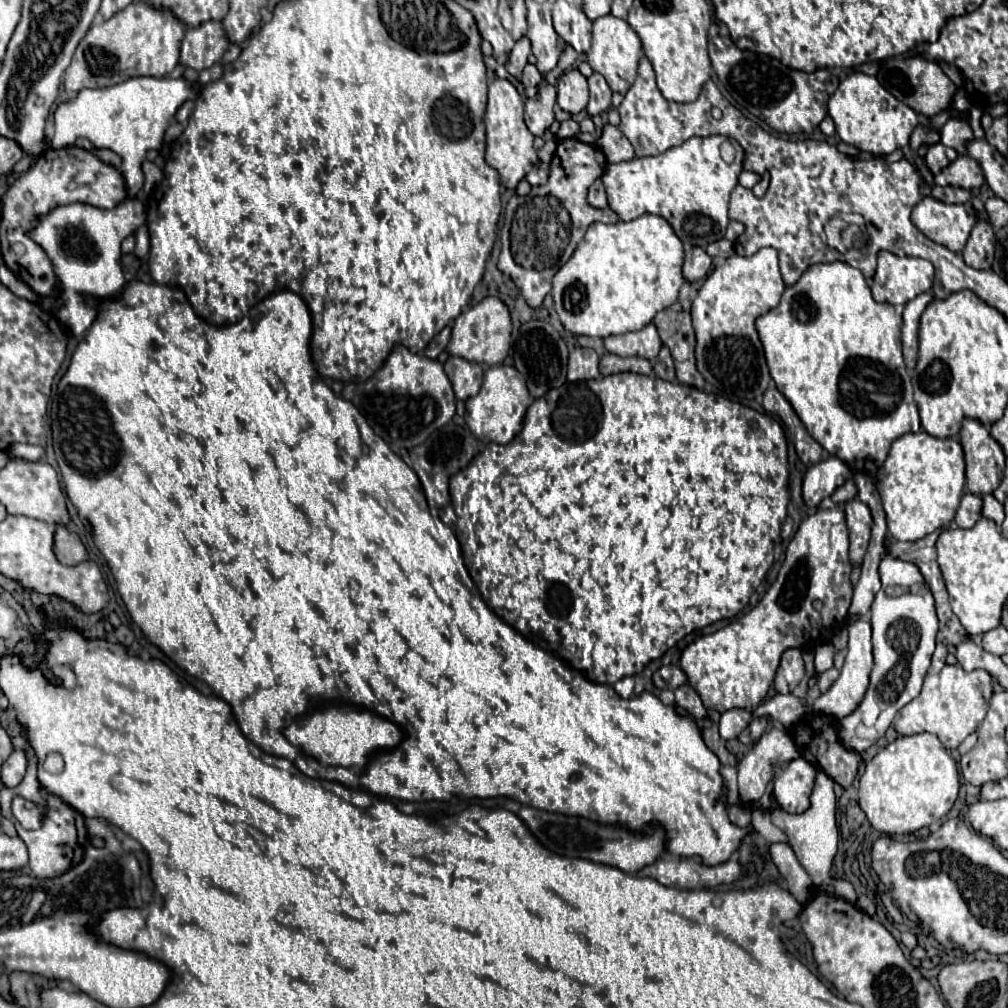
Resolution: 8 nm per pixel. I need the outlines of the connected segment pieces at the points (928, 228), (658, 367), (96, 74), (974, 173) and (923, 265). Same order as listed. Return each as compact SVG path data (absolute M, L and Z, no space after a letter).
M928 195L914 207L912 223L934 243L962 251L976 225L976 213L970 203L948 205Z
M666 347L660 349L658 357L652 361L654 365L654 375L664 379L664 381L676 381L676 375L674 375L674 363L672 363L672 357L670 357L670 351Z
M132 1L110 19L98 21L90 27L66 69L64 85L70 93L78 93L84 87L110 87L128 77L166 77L178 65L184 33L186 25L170 9Z
M958 155L956 161L952 161L948 167L944 167L938 175L935 175L934 181L938 186L952 185L952 187L976 189L984 183L984 175L980 165L972 157Z
M890 251L878 253L878 267L872 295L878 303L904 305L928 291L934 281L934 267L926 259L898 257Z

